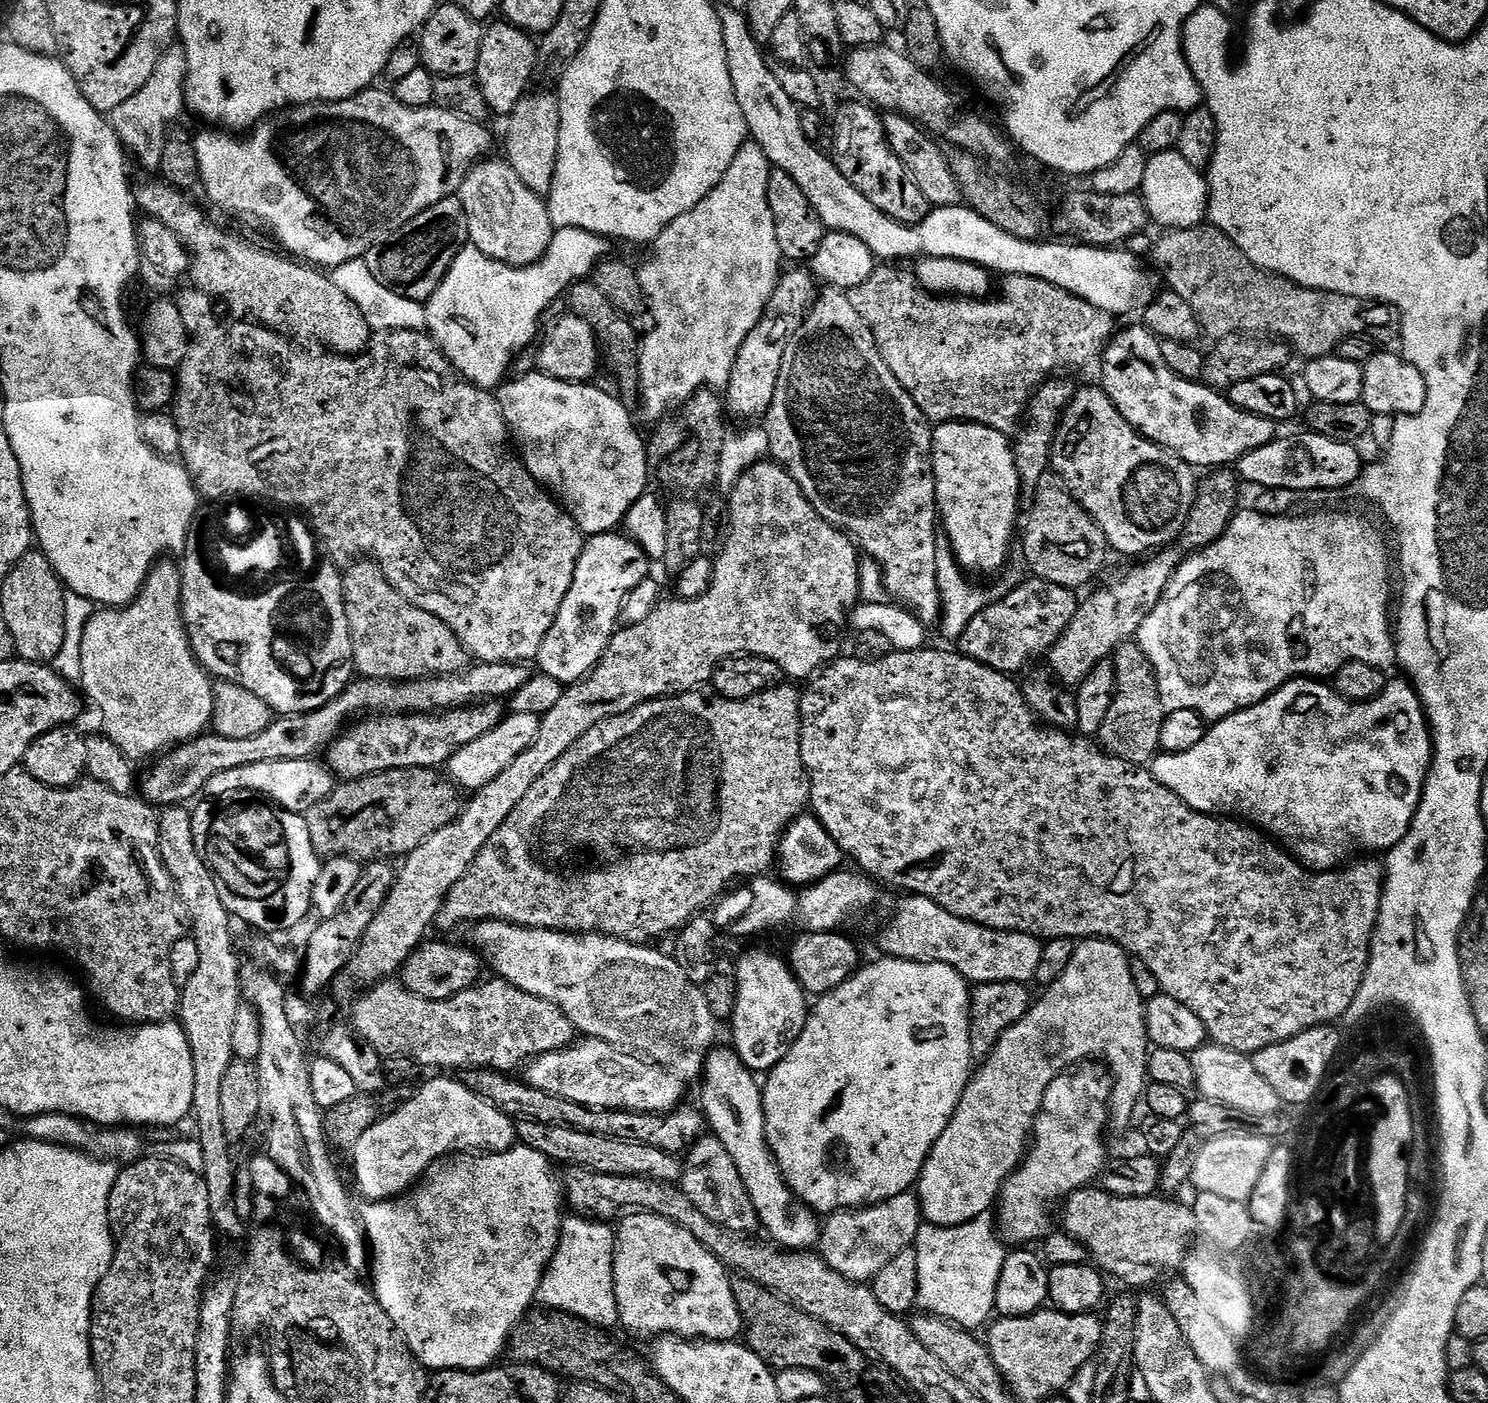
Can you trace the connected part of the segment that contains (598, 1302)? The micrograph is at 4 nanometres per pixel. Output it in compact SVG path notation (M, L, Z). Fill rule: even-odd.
M568 1214L561 1219L560 1222L560 1241L556 1247L556 1253L552 1256L552 1260L548 1263L548 1269L544 1272L544 1277L540 1283L540 1294L538 1297L539 1303L545 1309L555 1310L558 1312L565 1312L571 1316L577 1316L579 1320L585 1320L590 1322L595 1328L602 1328L605 1330L612 1330L612 1327L617 1327L620 1324L620 1315L618 1314L618 1302L616 1301L616 1294L614 1288L614 1254L616 1253L616 1232L613 1231L607 1223L601 1222L595 1218L589 1218L587 1216L578 1216L575 1214Z

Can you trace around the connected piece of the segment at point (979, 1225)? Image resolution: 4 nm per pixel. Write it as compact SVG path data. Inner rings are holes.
M985 1214L953 1228L921 1223L914 1245L918 1258L916 1303L925 1313L952 1320L969 1330L989 1323L988 1315L993 1315L996 1307L999 1276L1010 1253L990 1217Z

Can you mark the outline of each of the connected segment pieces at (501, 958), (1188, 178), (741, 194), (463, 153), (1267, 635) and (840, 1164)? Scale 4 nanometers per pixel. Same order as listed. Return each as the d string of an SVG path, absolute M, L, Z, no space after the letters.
M481 920L471 925L471 947L482 957L483 963L493 968L495 975L509 984L526 990L526 994L534 994L538 998L546 998L546 1002L554 1002L570 1018L570 1022L576 1027L577 1033L593 1040L605 1040L607 1044L614 1044L617 1048L625 1049L641 1058L663 1065L675 1072L681 1080L691 1082L699 1081L703 1077L705 1064L712 1050L717 1047L716 1041L716 1016L712 1013L712 1004L708 996L699 988L701 985L690 975L689 971L676 961L675 956L667 951L659 952L656 946L645 946L640 942L620 940L617 936L605 936L603 934L573 934L571 932L557 932L555 928L525 928L523 924L508 924L504 920Z
M1178 150L1153 152L1148 157L1146 178L1142 189L1149 217L1161 224L1161 229L1199 228L1208 214L1210 189L1205 173L1182 158Z
M744 143L744 145L740 147L740 153L734 158L734 162L726 170L725 176L728 178L728 180L721 178L718 182L718 186L710 193L710 195L708 195L706 198L702 198L702 202L698 202L698 206L694 206L694 210L690 210L686 214L682 214L678 218L674 218L674 222L670 222L670 226L666 226L666 230L662 230L662 234L660 236L657 236L654 243L651 245L651 248L653 247L652 257L650 257L644 265L639 265L638 273L640 278L642 300L645 305L648 303L648 316L650 319L652 319L652 329L650 329L649 332L646 334L643 333L642 343L639 345L638 348L638 388L640 384L640 400L642 403L644 403L645 414L648 415L650 419L652 419L652 422L656 422L663 417L667 417L669 413L671 413L673 410L680 410L684 408L685 404L692 399L692 396L701 389L727 389L728 383L730 382L730 374L734 370L734 362L738 358L738 350L742 350L742 342L746 342L746 338L750 334L750 330L754 330L754 326L756 326L762 318L762 314L766 310L766 306L768 305L768 303L770 302L770 298L774 294L774 290L776 289L776 283L780 280L780 277L782 275L782 267L780 268L780 264L782 265L782 257L780 255L780 247L778 246L778 234L774 230L774 214L772 213L772 207L770 206L770 202L768 201L768 179L770 178L772 170L773 167L771 164L769 164L768 159L766 158L766 154L759 146L756 145L756 143Z
M380 86L366 88L357 96L351 96L345 100L335 100L329 104L298 104L275 113L271 119L274 121L274 138L270 144L270 152L272 152L274 160L278 162L278 166L284 170L284 174L290 180L297 180L302 190L308 192L309 198L314 201L317 209L327 217L332 228L344 235L344 240L348 240L348 242L356 240L358 244L362 242L366 246L366 250L362 250L362 257L367 257L368 251L372 248L379 248L387 244L395 232L402 230L402 226L406 226L406 222L410 222L418 214L422 214L422 210L455 197L467 180L469 172L491 153L488 151L492 148L492 136L484 129L485 125L481 121L468 120L465 116L459 116L439 106L431 108L402 106L402 102L398 102L395 94L391 91L383 92Z
M1244 510L1237 511L1236 515L1232 517L1230 523L1228 523L1228 529L1221 534L1221 536L1212 543L1211 546L1203 550L1197 551L1195 554L1183 561L1180 567L1176 569L1174 575L1172 575L1172 580L1168 584L1168 589L1164 592L1164 599L1160 601L1160 604L1156 607L1151 614L1146 618L1146 622L1142 622L1140 631L1138 633L1138 643L1139 651L1142 653L1144 651L1143 659L1147 663L1154 666L1156 671L1156 681L1158 682L1158 690L1160 691L1160 700L1163 702L1165 709L1168 712L1173 712L1174 710L1194 710L1198 715L1203 716L1205 721L1215 722L1218 720L1226 719L1230 714L1235 712L1241 712L1243 708L1252 708L1255 704L1261 704L1266 697L1274 695L1280 687L1287 684L1288 681L1297 678L1328 678L1331 677L1335 672L1339 670L1340 667L1347 660L1357 660L1358 662L1366 662L1370 666L1375 668L1382 668L1385 670L1391 669L1391 664L1395 665L1397 663L1396 659L1396 642L1394 639L1394 624L1390 619L1388 620L1388 603L1390 605L1394 600L1394 583L1391 580L1391 568L1392 566L1385 560L1384 547L1388 545L1389 541L1386 536L1383 536L1370 521L1364 516L1355 516L1352 512L1320 512L1317 516L1267 516L1264 512L1244 512Z
M880 959L884 960L878 961L877 964L865 963L859 972L855 972L846 982L842 982L842 986L838 986L833 992L827 992L825 996L819 997L819 999L815 1001L814 1007L811 1009L808 1021L806 1022L806 1026L804 1027L804 1032L794 1042L792 1049L782 1058L782 1062L778 1062L772 1067L771 1072L767 1073L766 1079L762 1084L768 1144L784 1175L784 1181L786 1181L788 1187L792 1189L792 1195L795 1196L797 1200L804 1201L804 1203L817 1214L831 1214L833 1212L843 1212L845 1208L862 1208L869 1204L878 1204L882 1200L889 1200L898 1194L909 1191L909 1189L919 1181L920 1171L924 1169L924 1163L930 1154L930 1150L934 1146L934 1142L938 1142L938 1138L942 1138L942 1130L946 1130L946 1126L950 1122L950 1118L954 1114L954 1110L958 1106L958 1102L966 1090L968 1081L971 1080L974 1075L974 1061L972 1059L972 1047L970 1046L970 1010L972 1009L972 997L970 995L969 981L965 980L964 975L961 974L959 970L951 968L948 964L933 964L926 960Z

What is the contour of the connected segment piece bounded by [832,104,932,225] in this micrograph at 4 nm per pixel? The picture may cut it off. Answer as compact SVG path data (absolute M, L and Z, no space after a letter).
M844 104L835 111L836 124L834 126L834 153L832 153L832 159L842 175L868 201L873 202L876 208L883 210L888 216L892 216L902 224L914 225L924 221L931 212L932 205L926 196L922 194L922 190L918 189L917 183L908 174L904 163L893 152L891 146L888 145L886 141L887 136L884 132L883 117L873 109L868 108L866 110L868 111L865 114L862 112L852 112L851 108Z

